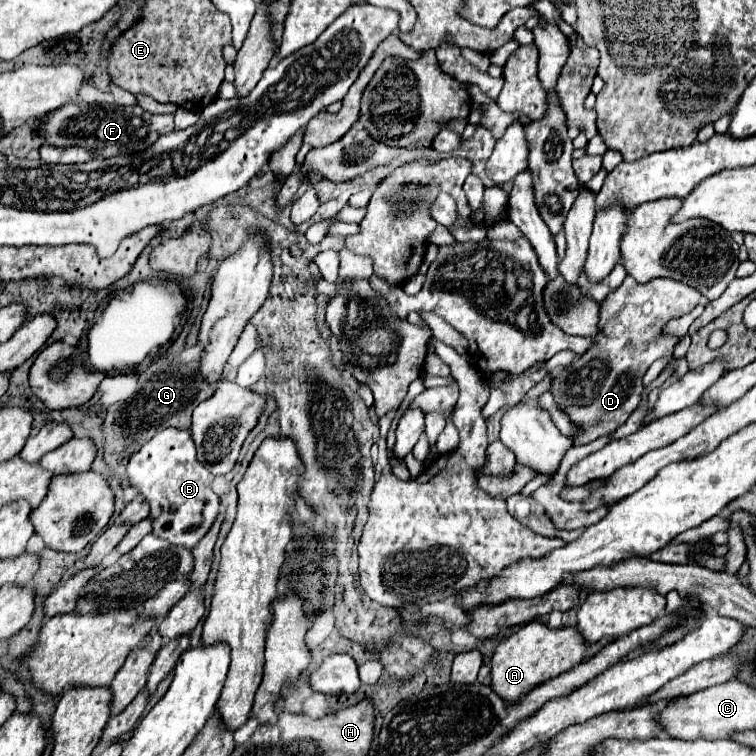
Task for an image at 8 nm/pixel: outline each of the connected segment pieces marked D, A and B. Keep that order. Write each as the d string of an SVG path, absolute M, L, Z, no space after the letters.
M627 275L621 287L607 295L601 305L601 333L595 337L595 349L589 349L589 353L583 353L575 363L569 365L569 369L561 371L553 379L551 387L551 393L555 393L555 401L561 403L561 409L569 413L573 423L585 429L585 433L573 439L577 445L585 445L597 437L609 435L629 419L641 401L641 379L645 371L653 361L672 355L679 341L677 337L667 337L661 333L665 323L673 317L689 313L697 305L707 303L709 301L697 293L697 289L667 277L637 283L631 275Z
M531 621L517 633L499 643L491 657L491 689L507 703L517 703L521 697L531 693L537 685L571 671L575 665L585 661L595 649L589 649L581 635L573 629L549 629L545 623Z
M163 429L161 433L157 433L135 455L131 455L131 459L127 463L127 479L129 479L129 485L149 505L149 519L153 523L151 533L159 539L165 539L165 541L173 543L173 545L193 549L207 535L207 531L211 529L211 525L215 523L215 519L219 515L219 497L211 489L213 475L209 473L209 469L205 469L205 465L201 465L197 461L195 445L193 445L193 439L191 439L189 431Z

